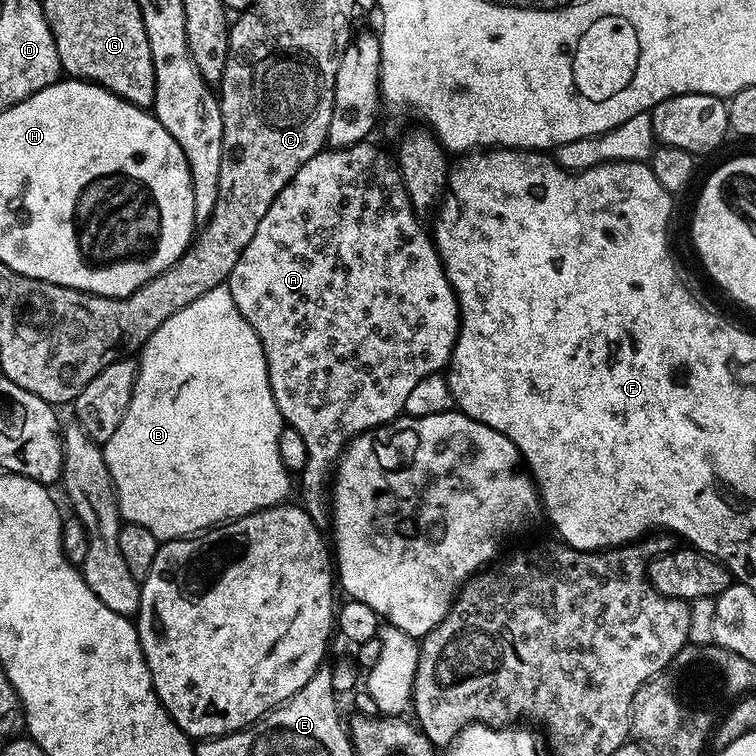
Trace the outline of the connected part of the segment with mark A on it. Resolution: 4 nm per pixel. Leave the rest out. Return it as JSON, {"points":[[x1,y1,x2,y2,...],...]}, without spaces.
{"points":[[372,142,363,144,355,144,349,148,328,148,323,152,314,154,314,158,310,158,310,162,306,162,306,166,302,166,298,170,298,174,294,174,294,178,286,187,278,194,278,198,274,198,274,202,270,206,270,210,266,210,266,214,262,218,262,222,258,222,258,230,254,230,254,238,250,238,250,246,246,246,246,250,242,250,242,258,238,258,238,266,234,266,234,270,228,275,227,286,230,294,234,298,234,306,238,306,238,310,242,314,242,318,246,318,246,322,250,322,250,326,254,330,254,334,258,334,258,338,262,342,262,350,266,358,266,366,268,367,268,377,270,378,270,390,274,394,274,402,278,406,278,410,282,414,285,425,294,430,298,430,298,434,302,434,302,439,306,441,306,466,298,476,298,492,300,488,301,507,304,507,310,518,316,525,325,527,331,521,331,495,330,481,334,469,339,461,340,455,344,453,345,448,355,436,360,436,364,432,368,432,372,428,380,428,383,424,389,424,397,416,401,415,406,406,406,397,410,395,410,390,414,390,414,385,422,382,422,378,426,378,432,372,443,373,449,367,452,359,452,351,456,345,458,338,458,330,460,329,460,307,456,301,454,290,450,286,450,282,444,273,444,267,440,261,440,255,436,252,436,246,431,235,424,233,421,217,417,216,412,209,410,198,406,194,406,186,400,177,400,169,391,155,387,156,380,148,375,148]]}

